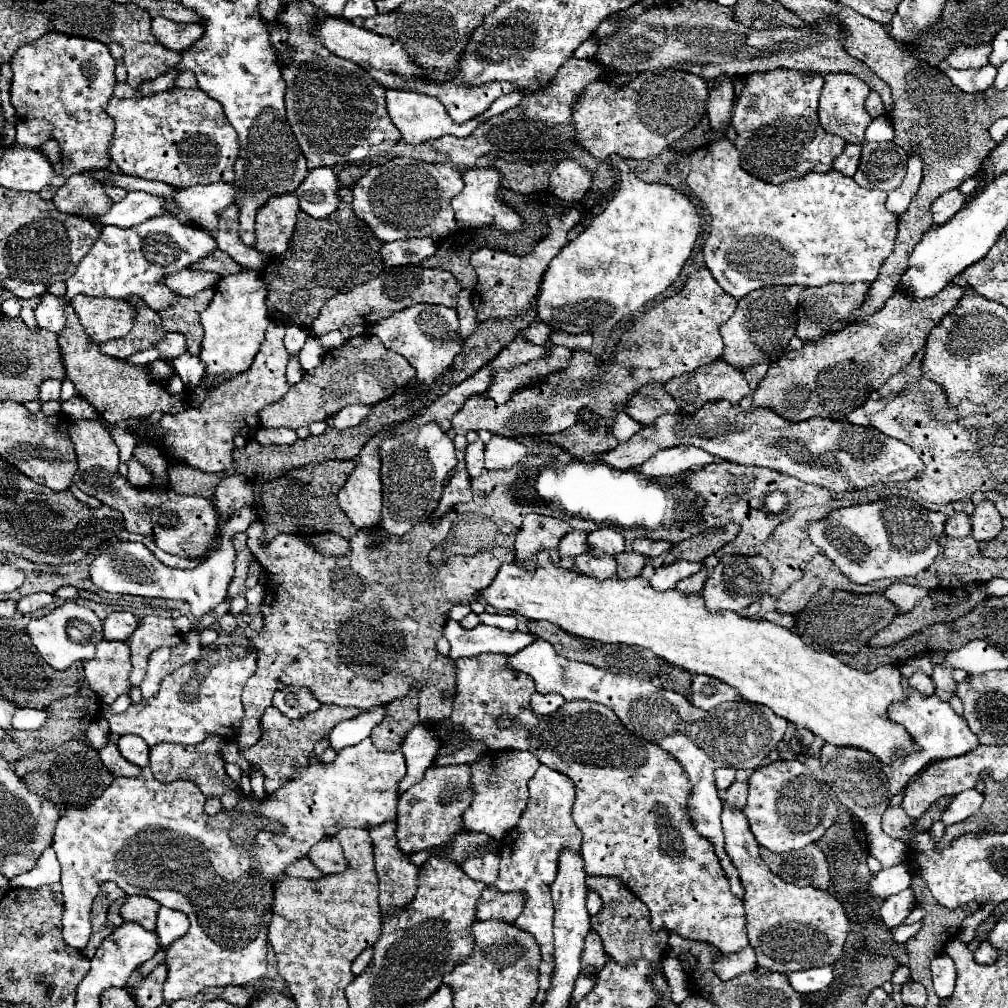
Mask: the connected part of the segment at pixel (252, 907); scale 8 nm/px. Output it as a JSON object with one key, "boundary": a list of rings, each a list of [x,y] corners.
{"boundary":[[[370,738],[362,740],[356,746],[350,746],[342,752],[338,752],[334,764],[324,764],[324,762],[314,762],[308,768],[302,768],[298,772],[294,772],[290,776],[290,782],[286,786],[282,786],[280,790],[276,790],[276,794],[272,794],[270,798],[266,798],[262,804],[256,804],[252,798],[240,800],[238,806],[230,812],[230,810],[222,810],[216,816],[208,816],[204,814],[204,796],[200,796],[202,792],[198,790],[198,786],[184,782],[184,780],[176,780],[172,784],[160,784],[158,780],[154,780],[150,768],[146,766],[142,770],[140,778],[116,778],[100,798],[94,800],[94,804],[90,804],[88,808],[76,810],[76,808],[66,808],[66,814],[58,820],[56,830],[54,830],[54,850],[56,856],[60,860],[62,866],[62,896],[64,896],[64,916],[62,916],[62,936],[66,940],[66,944],[82,950],[88,940],[90,940],[90,908],[92,908],[92,900],[98,894],[98,886],[106,880],[116,882],[118,886],[122,886],[126,890],[128,896],[150,896],[152,900],[160,902],[162,906],[174,908],[174,910],[182,910],[188,918],[190,918],[190,930],[176,940],[174,944],[170,944],[166,948],[166,966],[168,966],[168,978],[164,982],[164,1000],[166,1002],[174,1002],[180,998],[194,998],[198,992],[202,992],[202,988],[206,986],[244,986],[248,982],[256,982],[260,978],[264,978],[266,974],[266,954],[268,954],[268,926],[272,920],[272,902],[274,902],[274,886],[278,882],[280,876],[284,876],[284,870],[294,864],[296,860],[308,856],[310,848],[324,840],[326,836],[336,836],[336,832],[340,832],[342,828],[348,826],[356,826],[356,828],[376,828],[382,826],[388,820],[396,818],[396,802],[398,802],[398,782],[406,776],[406,758],[402,752],[402,746],[398,746],[396,752],[380,752],[374,750],[374,744],[370,742]]]}

